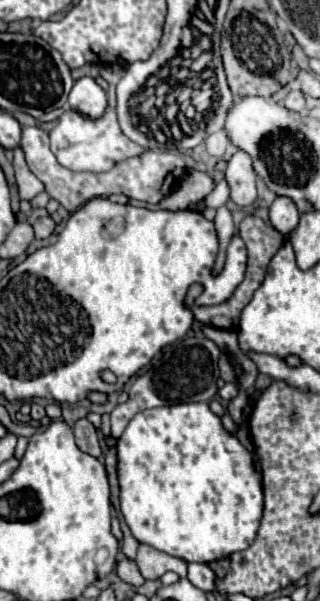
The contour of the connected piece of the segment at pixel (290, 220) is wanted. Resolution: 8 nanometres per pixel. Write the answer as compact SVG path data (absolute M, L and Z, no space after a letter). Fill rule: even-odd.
M276 197L274 203L270 205L272 227L280 231L284 237L288 237L298 227L298 221L300 221L300 215L298 215L298 209L294 207L294 201L286 197Z

